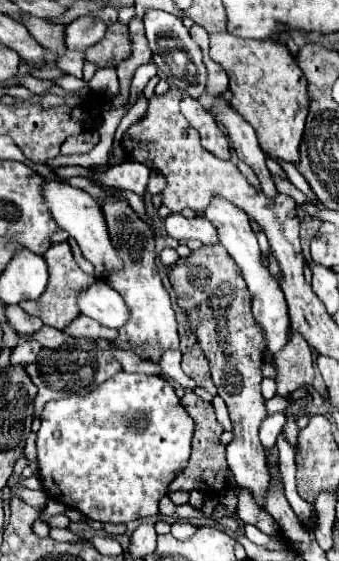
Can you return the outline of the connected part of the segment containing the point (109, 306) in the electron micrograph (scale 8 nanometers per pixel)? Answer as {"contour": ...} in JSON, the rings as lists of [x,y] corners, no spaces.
{"contour":[[[94,280],[78,296],[80,312],[108,328],[120,328],[128,320],[128,308],[122,296],[106,280]]]}

